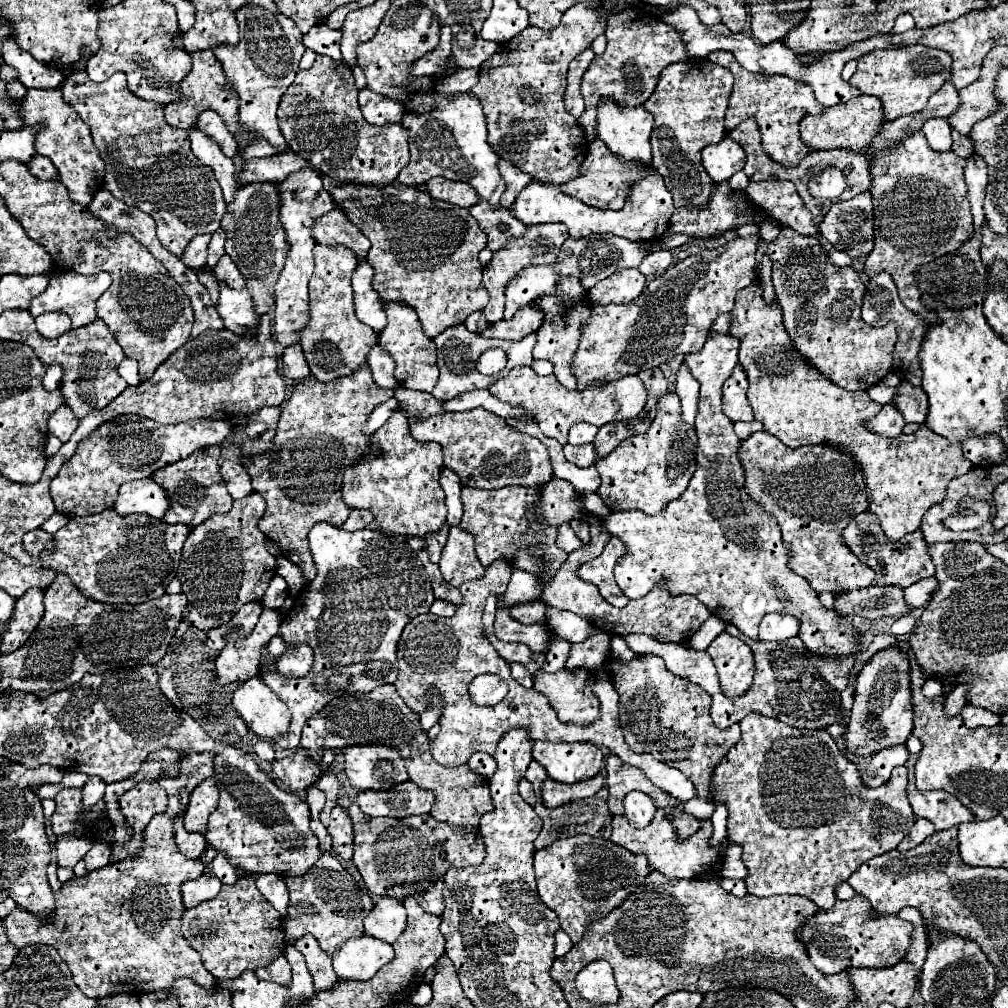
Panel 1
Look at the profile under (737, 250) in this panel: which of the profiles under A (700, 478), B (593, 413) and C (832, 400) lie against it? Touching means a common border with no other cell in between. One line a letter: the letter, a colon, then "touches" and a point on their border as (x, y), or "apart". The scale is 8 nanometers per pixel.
A: touches (701, 347)
B: touches (606, 381)
C: touches (739, 290)

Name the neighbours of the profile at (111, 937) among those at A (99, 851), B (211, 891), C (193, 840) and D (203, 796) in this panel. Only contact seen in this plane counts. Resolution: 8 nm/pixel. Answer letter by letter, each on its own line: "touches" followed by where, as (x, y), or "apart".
A: touches (93, 870)
B: touches (182, 886)
C: touches (175, 843)
D: touches (192, 790)

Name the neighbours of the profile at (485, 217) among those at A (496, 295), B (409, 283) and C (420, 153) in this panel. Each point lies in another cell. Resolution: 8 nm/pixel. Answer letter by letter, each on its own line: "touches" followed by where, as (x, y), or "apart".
A: touches (512, 238)
B: touches (479, 226)
C: touches (489, 202)

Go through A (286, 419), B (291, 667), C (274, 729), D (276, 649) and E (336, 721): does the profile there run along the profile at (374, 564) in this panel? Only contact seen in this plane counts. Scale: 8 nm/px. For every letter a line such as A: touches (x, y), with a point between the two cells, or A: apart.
A: touches (309, 547)
B: touches (311, 665)
C: touches (281, 700)
D: touches (283, 638)
E: touches (341, 695)

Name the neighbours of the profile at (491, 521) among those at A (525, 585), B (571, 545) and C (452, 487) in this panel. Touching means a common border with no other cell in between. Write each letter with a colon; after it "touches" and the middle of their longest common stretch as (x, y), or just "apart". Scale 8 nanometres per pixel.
A: touches (530, 573)
B: touches (557, 545)
C: touches (462, 505)

